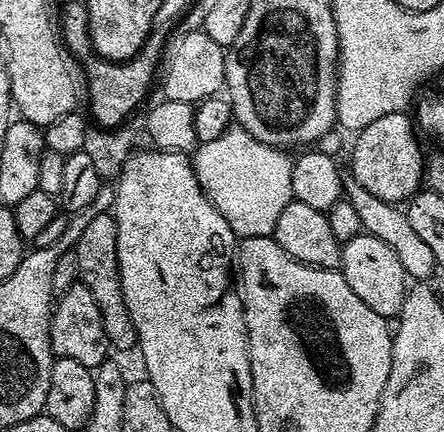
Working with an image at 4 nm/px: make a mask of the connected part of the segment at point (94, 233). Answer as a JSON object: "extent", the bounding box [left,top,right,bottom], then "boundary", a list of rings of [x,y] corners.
{"extent":[74,211,137,352],"boundary":[[[111,211],[98,214],[91,220],[78,240],[74,251],[78,258],[79,283],[94,294],[94,302],[98,302],[98,314],[102,314],[102,327],[106,329],[106,338],[113,349],[128,352],[137,347],[134,322],[130,318],[130,310],[126,310],[126,298],[122,294],[122,282],[118,270],[118,226],[116,217]]]}

